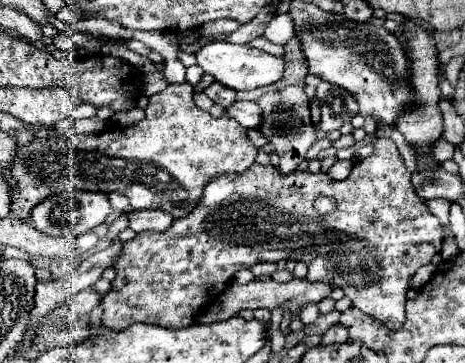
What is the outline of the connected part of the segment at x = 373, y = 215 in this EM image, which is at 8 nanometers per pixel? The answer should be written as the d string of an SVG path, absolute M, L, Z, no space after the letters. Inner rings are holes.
M377 139L373 141L373 155L359 161L351 175L345 179L345 181L333 181L329 179L325 173L309 173L309 171L295 171L291 173L289 177L279 177L279 171L273 167L273 165L251 165L247 171L243 173L223 173L219 177L215 177L217 181L209 181L203 190L202 197L199 201L199 205L189 213L185 218L175 220L175 223L165 231L165 233L153 233L153 231L145 231L145 233L139 233L133 241L125 243L123 247L123 253L119 255L119 261L115 261L115 269L117 269L117 277L113 281L113 289L103 297L103 325L107 329L123 329L131 323L155 323L155 325L161 325L161 327L169 327L169 329L183 329L183 327L189 327L193 323L193 317L195 313L199 313L207 303L209 303L209 297L211 297L211 303L219 299L221 293L225 293L225 289L229 287L231 279L235 277L235 273L239 269L249 269L251 265L255 265L257 261L269 261L269 263L277 263L277 261L305 261L309 257L309 269L315 271L315 273L321 273L321 281L333 285L333 287L339 287L345 291L345 297L349 297L353 301L353 305L357 309L361 309L363 313L367 313L369 317L377 319L379 323L387 325L387 329L391 331L397 331L403 327L403 321L405 321L405 293L409 291L409 281L411 277L415 275L415 271L427 263L431 263L433 255L441 251L441 243L443 243L443 227L439 223L439 219L435 215L431 215L431 211L427 209L425 205L425 199L421 199L413 185L411 185L411 173L407 171L405 163L403 163L403 157L399 155L399 149L397 145L391 141L391 139ZM319 195L325 195L325 197L331 197L335 199L337 207L327 213L327 215L319 215L315 209L313 209L313 197L319 197Z

